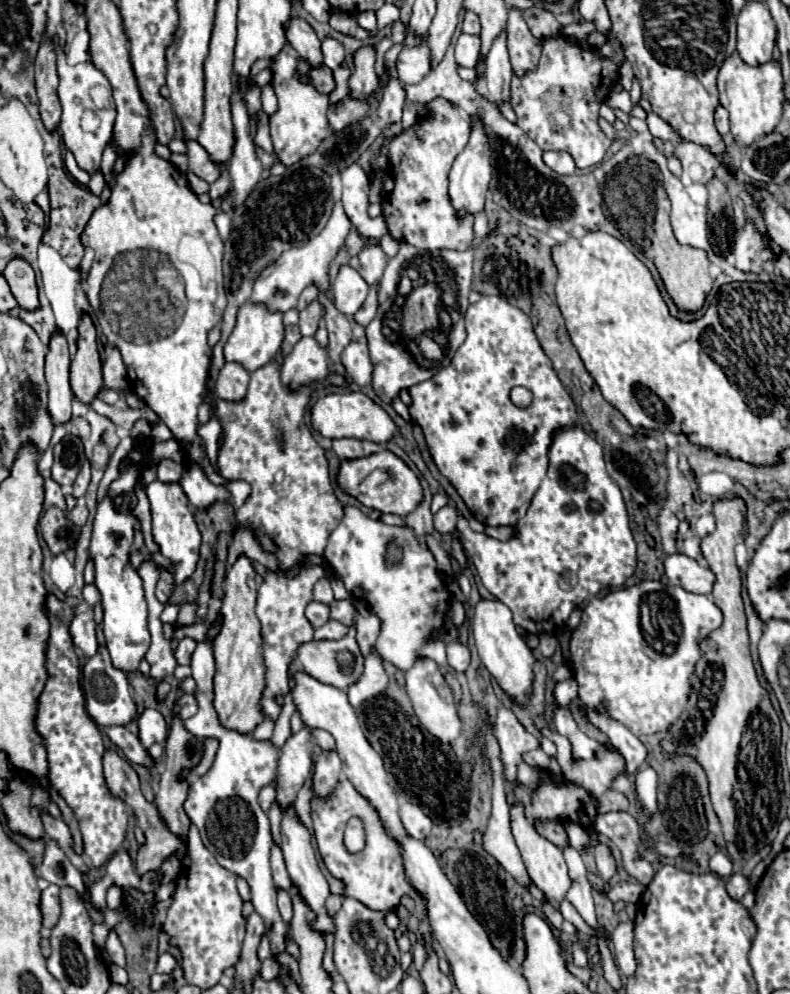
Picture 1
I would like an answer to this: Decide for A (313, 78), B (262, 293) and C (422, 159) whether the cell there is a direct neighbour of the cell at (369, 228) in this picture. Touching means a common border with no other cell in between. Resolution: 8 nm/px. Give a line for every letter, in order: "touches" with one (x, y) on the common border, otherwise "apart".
A: apart
B: touches (346, 214)
C: touches (385, 222)

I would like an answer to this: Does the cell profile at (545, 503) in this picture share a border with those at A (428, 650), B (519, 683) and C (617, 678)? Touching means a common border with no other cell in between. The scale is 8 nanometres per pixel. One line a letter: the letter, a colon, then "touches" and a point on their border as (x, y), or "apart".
A: apart
B: touches (511, 614)
C: touches (600, 594)

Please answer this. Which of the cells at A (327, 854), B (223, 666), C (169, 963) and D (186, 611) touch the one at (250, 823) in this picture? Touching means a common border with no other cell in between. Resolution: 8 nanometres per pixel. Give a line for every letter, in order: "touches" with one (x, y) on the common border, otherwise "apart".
A: apart
B: touches (213, 682)
C: apart
D: touches (196, 609)

